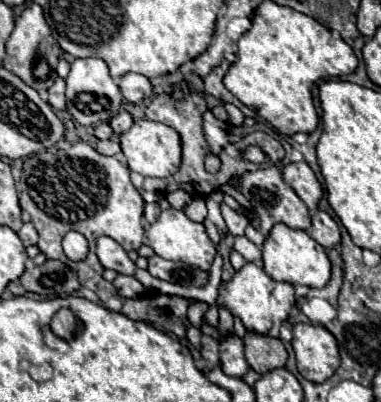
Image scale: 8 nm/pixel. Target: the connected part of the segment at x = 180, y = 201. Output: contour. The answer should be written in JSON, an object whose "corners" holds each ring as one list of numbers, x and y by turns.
{"corners":[[174,191,174,193,168,193,166,199,168,199,168,203,170,203,174,209,184,209,184,207,192,201,192,197,190,197,186,191]]}

